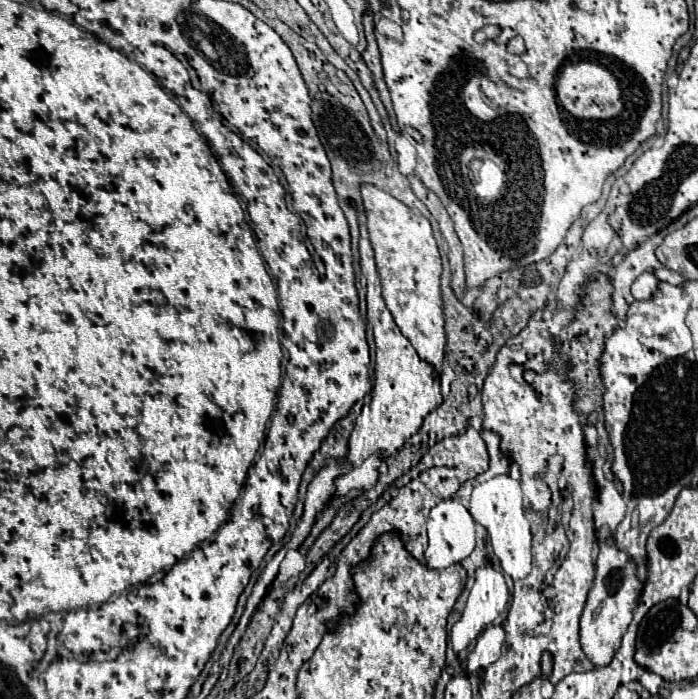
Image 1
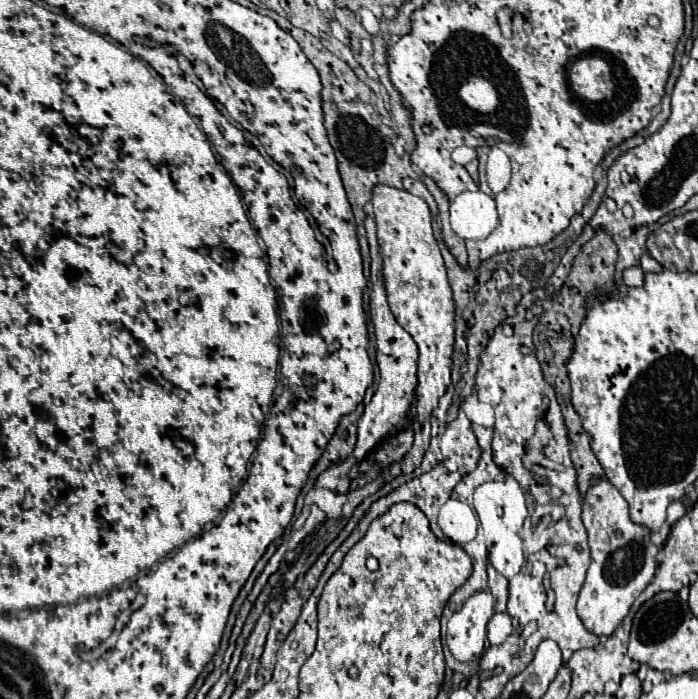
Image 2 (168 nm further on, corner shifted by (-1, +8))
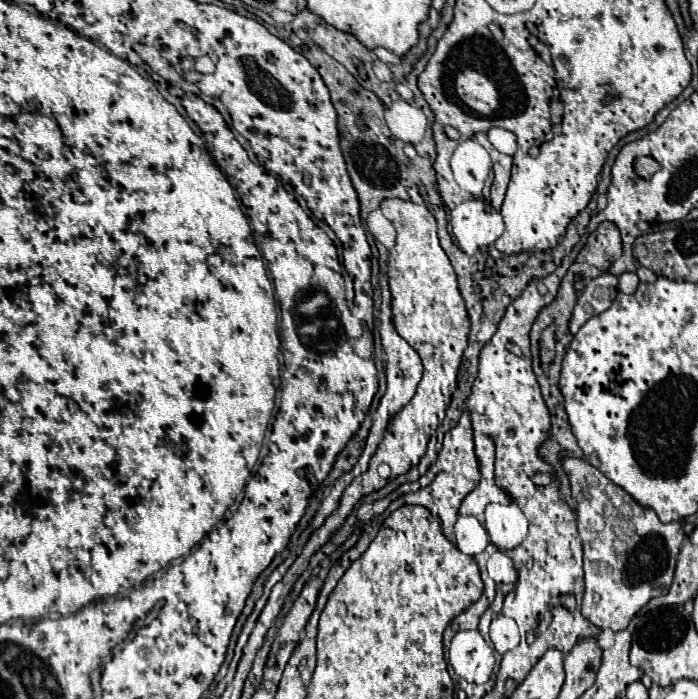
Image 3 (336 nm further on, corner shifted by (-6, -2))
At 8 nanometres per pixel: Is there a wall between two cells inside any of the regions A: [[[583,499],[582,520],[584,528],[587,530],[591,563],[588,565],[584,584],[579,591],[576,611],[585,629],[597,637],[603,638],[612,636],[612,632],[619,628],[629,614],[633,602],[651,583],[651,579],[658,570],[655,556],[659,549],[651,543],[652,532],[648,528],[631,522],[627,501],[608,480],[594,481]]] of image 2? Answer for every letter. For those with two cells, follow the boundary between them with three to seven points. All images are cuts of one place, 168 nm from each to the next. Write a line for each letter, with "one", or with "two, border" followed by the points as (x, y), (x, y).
A: one

